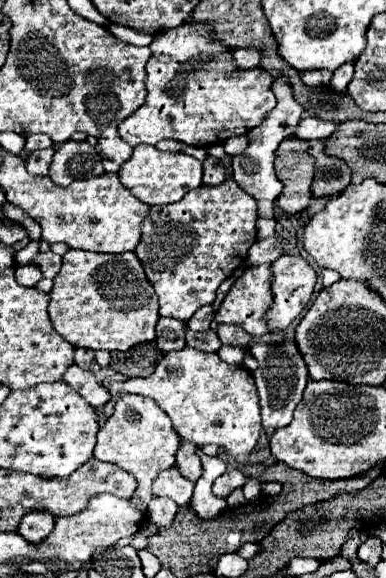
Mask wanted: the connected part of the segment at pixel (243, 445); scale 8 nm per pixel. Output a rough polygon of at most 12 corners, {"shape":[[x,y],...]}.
{"shape":[[193,347],[111,397],[151,397],[197,447],[245,457],[261,435],[251,373]]}

